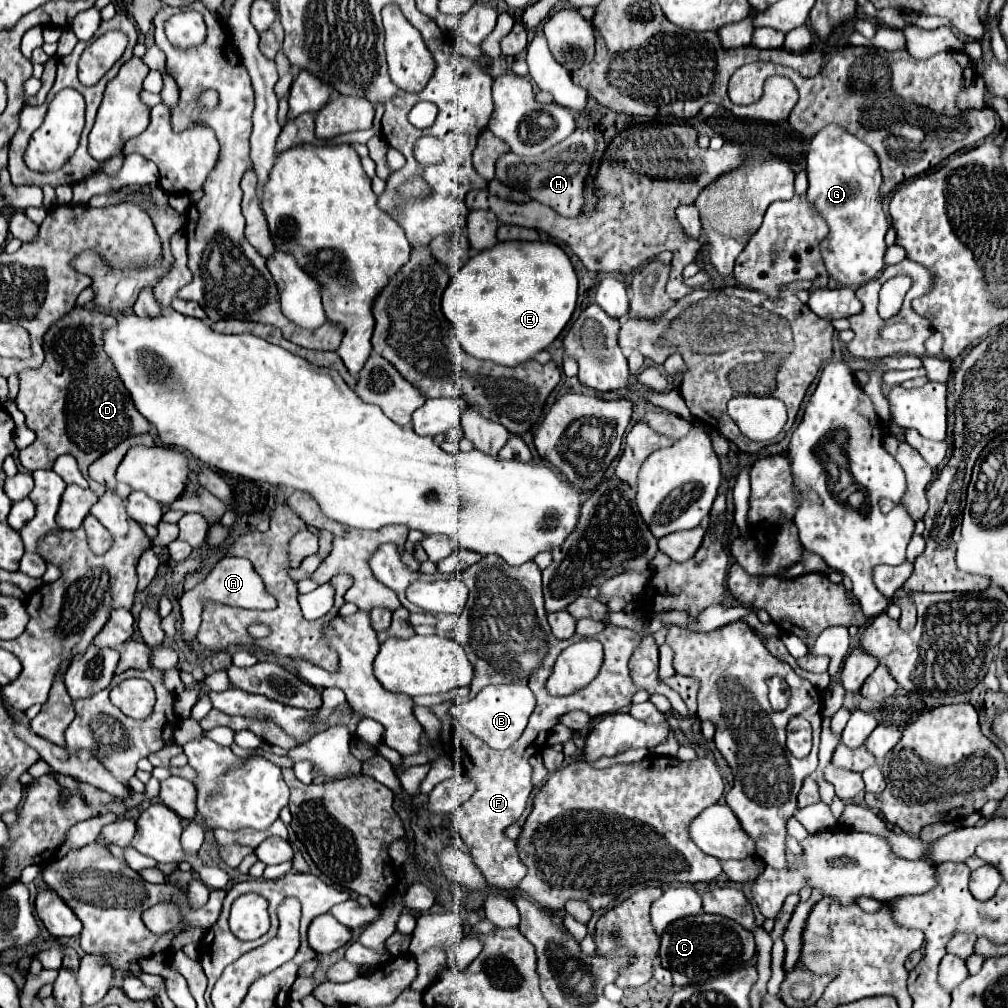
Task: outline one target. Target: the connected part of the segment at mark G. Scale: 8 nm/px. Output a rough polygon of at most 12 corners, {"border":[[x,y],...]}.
{"border":[[830,125],[810,141],[806,197],[830,227],[842,287],[884,269],[876,153]]}

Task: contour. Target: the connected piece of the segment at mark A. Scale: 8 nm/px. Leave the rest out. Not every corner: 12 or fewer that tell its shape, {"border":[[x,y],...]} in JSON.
{"border":[[224,557],[180,597],[182,637],[196,639],[206,601],[274,609],[250,561]]}

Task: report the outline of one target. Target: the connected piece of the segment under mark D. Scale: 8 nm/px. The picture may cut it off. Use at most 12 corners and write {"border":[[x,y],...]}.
{"border":[[74,309],[20,373],[32,473],[152,433],[110,357],[116,317]]}

